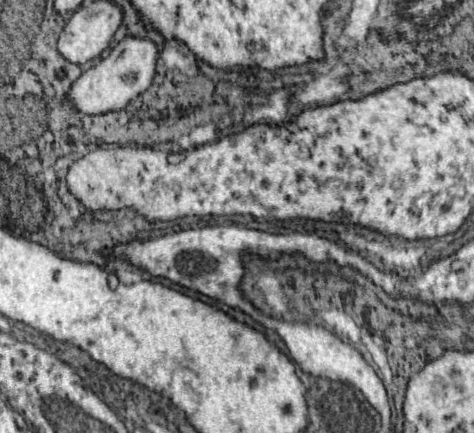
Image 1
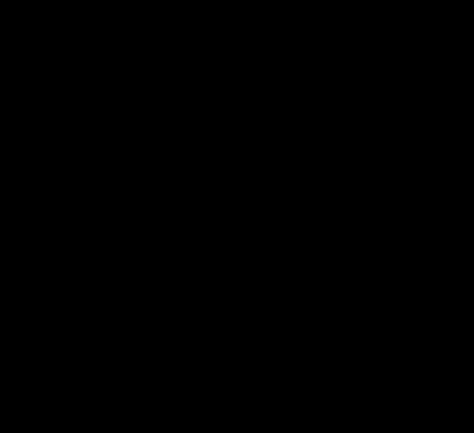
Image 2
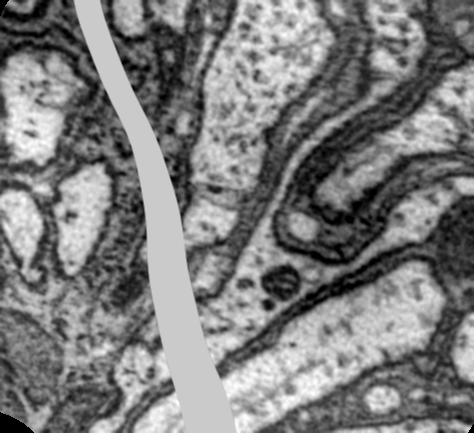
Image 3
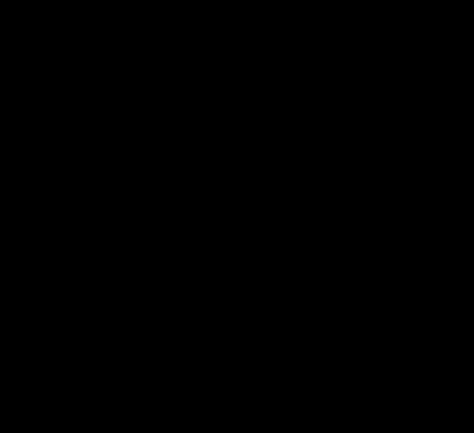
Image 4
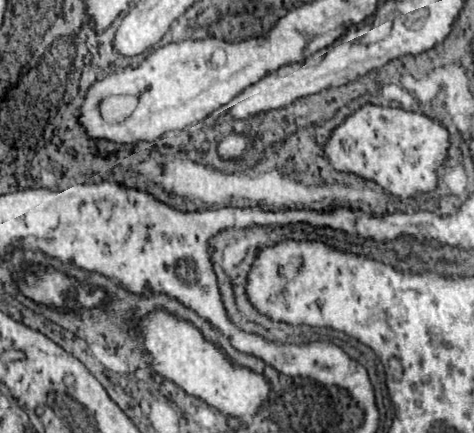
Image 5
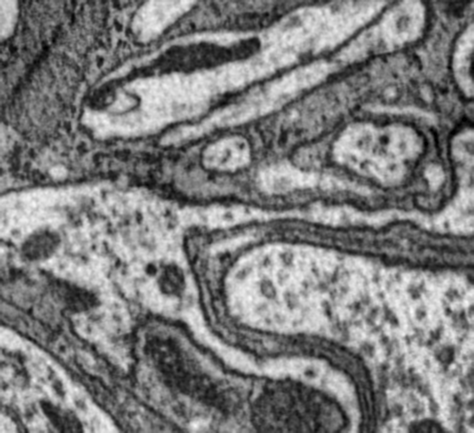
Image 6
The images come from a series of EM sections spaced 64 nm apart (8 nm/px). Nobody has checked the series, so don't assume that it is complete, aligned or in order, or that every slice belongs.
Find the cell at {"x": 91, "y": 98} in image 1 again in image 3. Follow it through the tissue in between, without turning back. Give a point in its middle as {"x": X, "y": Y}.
{"x": 22, "y": 221}

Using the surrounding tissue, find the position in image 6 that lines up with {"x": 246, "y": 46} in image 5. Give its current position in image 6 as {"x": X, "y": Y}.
{"x": 257, "y": 42}

